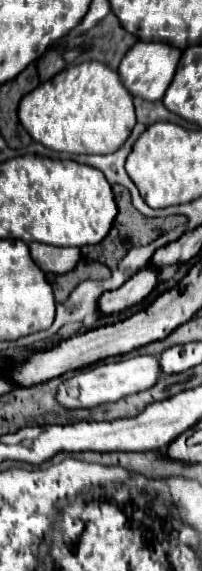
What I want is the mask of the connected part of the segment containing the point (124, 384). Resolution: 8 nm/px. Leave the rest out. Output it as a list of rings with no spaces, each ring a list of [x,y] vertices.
[[[138,355],[138,357],[130,357],[118,363],[106,363],[106,365],[96,365],[94,369],[88,369],[84,373],[74,375],[72,379],[64,381],[58,391],[56,391],[56,401],[60,401],[60,405],[64,405],[66,409],[90,409],[102,403],[112,403],[118,401],[126,395],[134,395],[140,393],[148,387],[152,387],[156,383],[156,379],[160,377],[160,369],[158,369],[158,357],[150,357],[150,355]]]

